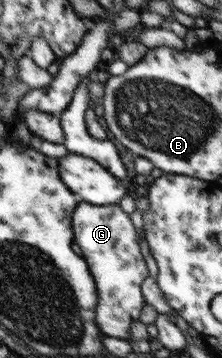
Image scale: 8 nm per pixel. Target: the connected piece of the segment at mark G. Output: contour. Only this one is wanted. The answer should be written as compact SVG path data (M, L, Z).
M79 200L72 214L72 225L73 241L82 250L98 288L95 313L98 327L102 334L128 340L130 328L140 319L145 304L141 285L148 276L134 224L119 204L97 206Z

